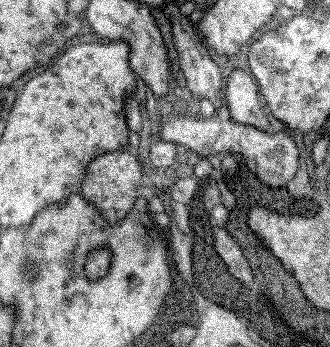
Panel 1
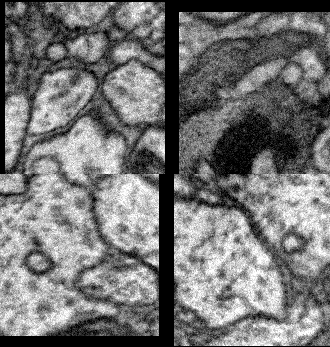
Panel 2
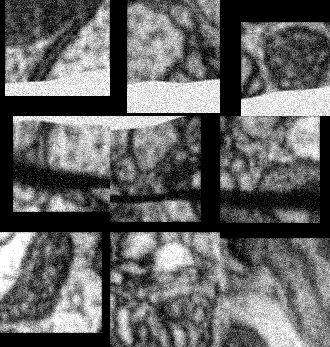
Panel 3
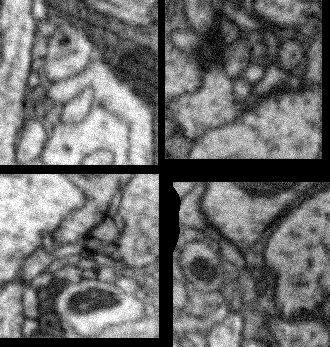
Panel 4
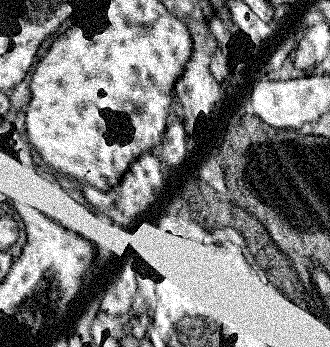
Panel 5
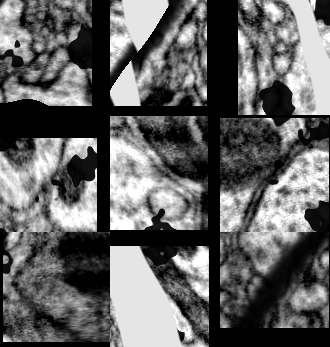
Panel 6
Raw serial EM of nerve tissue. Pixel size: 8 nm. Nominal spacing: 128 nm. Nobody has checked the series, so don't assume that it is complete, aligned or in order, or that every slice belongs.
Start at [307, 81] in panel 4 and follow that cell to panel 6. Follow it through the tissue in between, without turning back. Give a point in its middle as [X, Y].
[62, 56]

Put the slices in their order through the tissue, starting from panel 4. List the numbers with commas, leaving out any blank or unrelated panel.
4, 6, 3, 5, 2, 1

